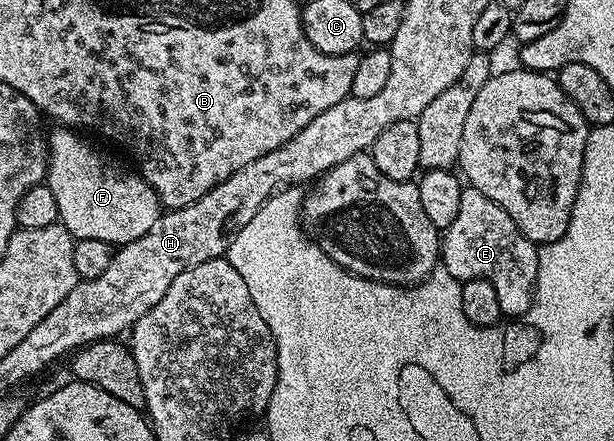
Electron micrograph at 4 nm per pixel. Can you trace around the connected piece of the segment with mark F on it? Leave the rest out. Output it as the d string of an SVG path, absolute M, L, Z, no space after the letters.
M56 126L47 133L48 174L46 183L58 202L59 223L76 240L98 238L113 246L129 244L162 215L158 194L135 171L123 172L96 148L80 137L79 131Z

